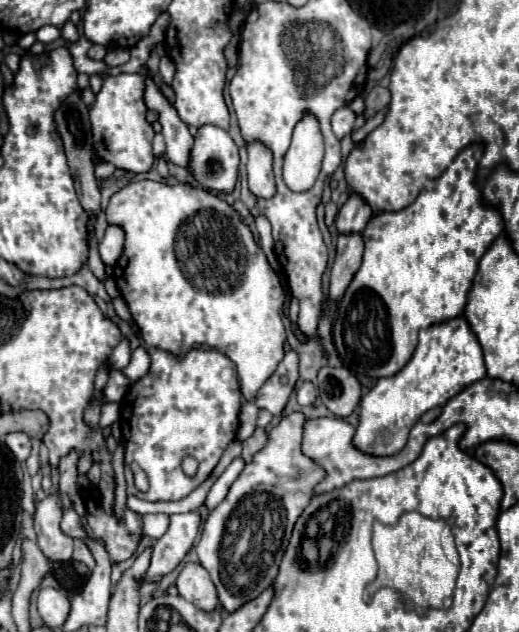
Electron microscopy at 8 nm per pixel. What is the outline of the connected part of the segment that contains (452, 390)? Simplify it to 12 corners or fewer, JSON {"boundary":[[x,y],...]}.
{"boundary":[[463,315],[361,399],[355,447],[397,455],[425,411],[485,375]]}

